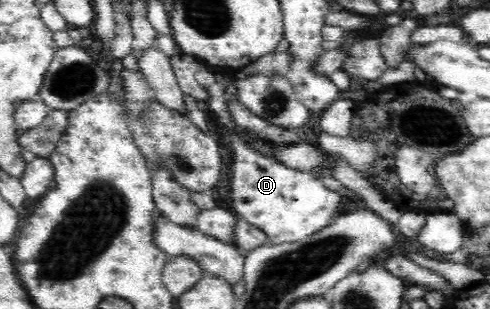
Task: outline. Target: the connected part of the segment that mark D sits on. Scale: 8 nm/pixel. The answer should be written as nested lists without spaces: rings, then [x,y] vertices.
[[[210,88],[208,106],[214,110],[234,151],[231,197],[234,212],[257,226],[267,236],[267,244],[284,244],[302,240],[328,227],[338,216],[340,194],[326,188],[310,171],[296,171],[280,161],[256,151],[236,134],[236,124],[228,110],[226,95]]]

